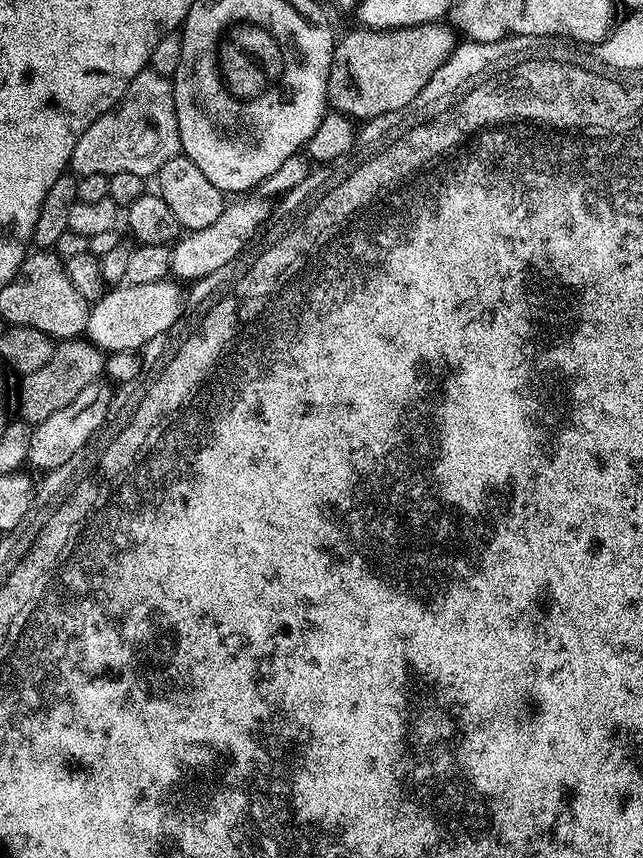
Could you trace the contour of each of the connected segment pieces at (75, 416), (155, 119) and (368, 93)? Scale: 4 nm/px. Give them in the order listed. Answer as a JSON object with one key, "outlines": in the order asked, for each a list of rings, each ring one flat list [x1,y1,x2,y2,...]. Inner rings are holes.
{"outlines":[[[101,378,82,390,60,412,51,414,45,421,37,423,33,437,30,438,27,463,33,464,36,468,51,470,62,466,62,462,66,462,74,454,78,454,78,450,83,448,100,431,102,421,107,417,108,408,112,405,113,395,113,385,107,379]],[[149,66,129,82,128,88,121,95,120,103,115,108,102,114,102,118,98,118,85,132,80,133,78,146,74,146,70,168,77,177,90,174,102,174,106,177,116,174,136,174,143,178,150,178,150,176,155,177,160,167,170,162,170,158,179,155,181,155,180,135,172,80,158,74]],[[444,22,384,31,365,26,357,29,357,32,348,30,343,33,348,44,343,44,341,39,335,41,334,46,340,50,340,68,336,68,336,76,328,76,328,98,335,111,348,116,348,108,344,108,344,56,348,56,352,76,356,76,356,84,360,84,360,100,356,100,356,112,360,112,356,120,360,122,402,110,402,106,410,106,426,82,430,82,433,74,452,57,458,47,457,33]]]}

